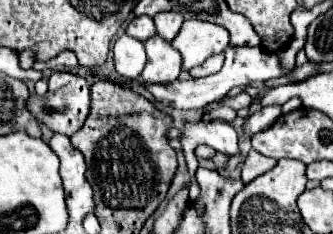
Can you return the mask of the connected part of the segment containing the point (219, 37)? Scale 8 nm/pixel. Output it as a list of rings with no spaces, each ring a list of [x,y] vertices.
[[[184,20],[178,36],[172,40],[172,46],[182,54],[184,70],[204,64],[212,54],[224,52],[228,46],[228,32],[222,26],[200,20]]]

